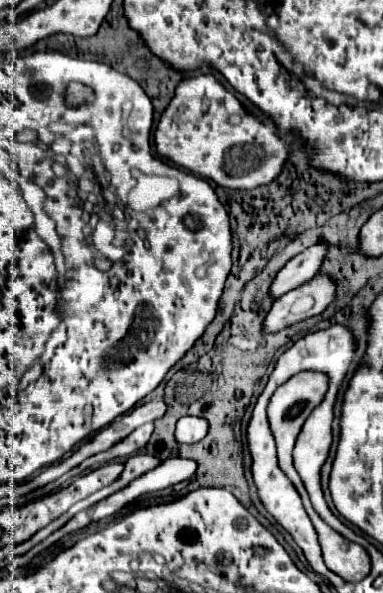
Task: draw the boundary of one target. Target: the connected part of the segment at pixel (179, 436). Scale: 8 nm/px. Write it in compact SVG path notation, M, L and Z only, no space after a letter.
M181 417L177 421L177 429L175 429L175 439L177 443L199 443L205 435L207 435L209 423L201 417Z

